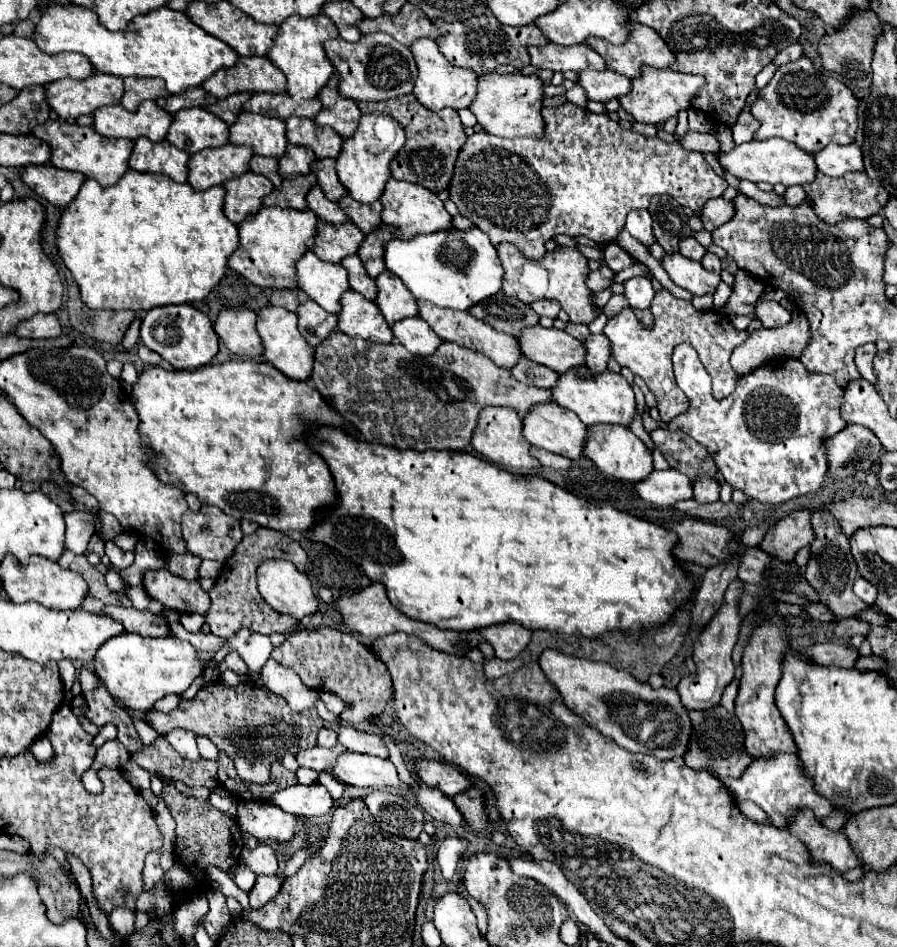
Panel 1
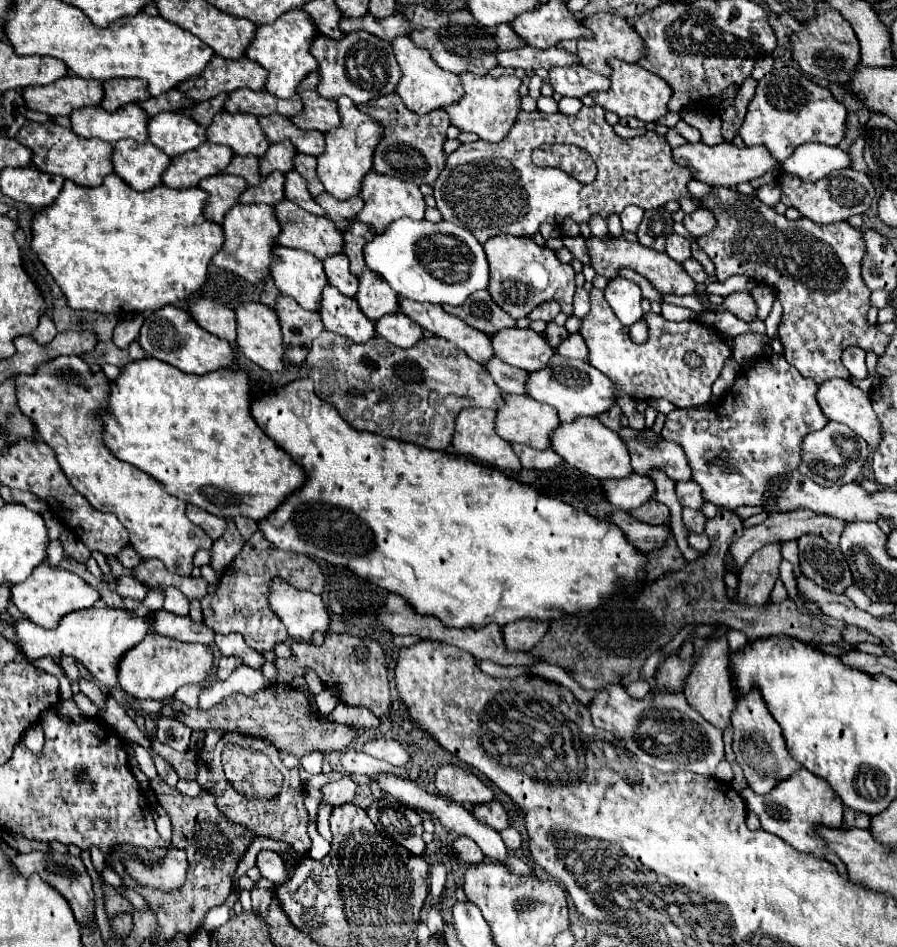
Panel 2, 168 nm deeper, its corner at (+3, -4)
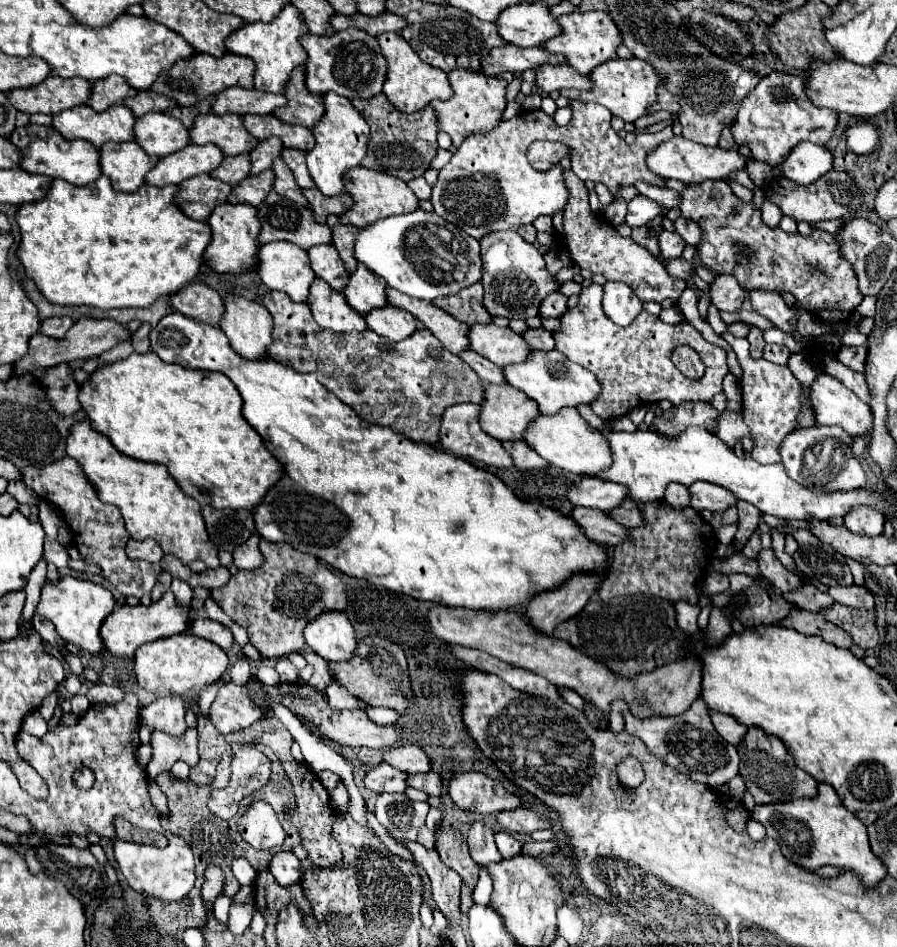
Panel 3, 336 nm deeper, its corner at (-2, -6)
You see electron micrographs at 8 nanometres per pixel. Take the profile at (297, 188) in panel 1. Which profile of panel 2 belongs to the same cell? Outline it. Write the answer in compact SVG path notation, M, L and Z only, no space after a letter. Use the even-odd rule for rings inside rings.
M273 172L259 186L251 186L249 190L245 190L239 202L243 202L243 204L263 202L263 204L275 206L283 200L285 200L285 174Z

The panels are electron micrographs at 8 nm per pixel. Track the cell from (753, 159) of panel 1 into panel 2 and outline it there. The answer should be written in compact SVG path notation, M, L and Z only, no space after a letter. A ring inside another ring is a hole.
M697 142L697 144L683 144L683 146L675 148L673 156L677 158L677 164L687 166L693 172L695 180L701 180L709 186L727 186L727 188L731 188L731 186L761 178L767 172L783 170L781 162L773 160L773 154L765 146L737 148L729 142L723 142L723 144L717 144L717 146L707 146L703 142Z

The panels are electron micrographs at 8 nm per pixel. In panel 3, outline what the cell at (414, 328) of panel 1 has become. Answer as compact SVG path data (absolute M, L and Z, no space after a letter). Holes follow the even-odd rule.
M390 304L370 310L364 316L364 320L370 330L374 330L378 336L384 336L388 340L408 338L416 330L416 318L406 310L398 310L396 306Z

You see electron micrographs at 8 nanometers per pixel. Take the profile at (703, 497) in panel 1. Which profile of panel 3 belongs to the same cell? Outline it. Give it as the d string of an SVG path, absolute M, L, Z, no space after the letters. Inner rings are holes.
M672 482L670 486L666 486L666 492L664 492L664 502L674 506L674 508L682 508L688 504L688 488L686 486L678 486L676 482Z

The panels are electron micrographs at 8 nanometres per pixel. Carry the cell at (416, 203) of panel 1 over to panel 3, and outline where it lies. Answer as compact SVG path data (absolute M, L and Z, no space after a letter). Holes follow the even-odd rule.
M356 166L346 170L344 174L344 188L346 192L352 196L354 204L352 208L340 216L340 220L344 224L352 224L352 226L368 226L370 222L376 222L378 218L386 218L386 216L396 216L396 214L408 214L414 212L418 208L418 198L414 196L414 192L408 188L406 182L390 176L390 174L382 174L364 166Z

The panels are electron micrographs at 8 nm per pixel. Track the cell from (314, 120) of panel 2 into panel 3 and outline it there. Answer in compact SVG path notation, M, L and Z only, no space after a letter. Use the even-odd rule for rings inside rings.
M298 66L292 70L288 82L284 84L284 96L286 96L288 104L282 110L280 108L276 110L278 118L282 118L282 122L312 128L314 122L318 122L318 118L322 118L322 96L316 96L310 90L306 90L304 66Z

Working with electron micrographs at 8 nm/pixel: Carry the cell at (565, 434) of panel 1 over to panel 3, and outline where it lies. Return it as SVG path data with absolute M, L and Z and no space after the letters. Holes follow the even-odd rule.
M486 384L478 424L496 440L522 440L528 422L538 414L534 400L510 384Z

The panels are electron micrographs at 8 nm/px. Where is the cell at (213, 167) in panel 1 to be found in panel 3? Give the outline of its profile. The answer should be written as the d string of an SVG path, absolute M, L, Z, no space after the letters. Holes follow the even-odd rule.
M188 144L186 148L178 150L176 154L168 154L146 174L144 182L150 186L166 186L166 184L180 184L186 178L196 174L210 174L214 168L220 166L224 154L214 144Z

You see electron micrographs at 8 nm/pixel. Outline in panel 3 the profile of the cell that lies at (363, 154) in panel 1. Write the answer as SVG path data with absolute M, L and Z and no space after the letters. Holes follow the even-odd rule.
M328 92L322 96L324 100L324 116L320 118L320 122L312 128L314 134L314 148L306 152L306 164L310 170L310 176L316 184L316 188L326 194L326 196L334 196L344 192L342 188L342 174L354 166L360 166L362 158L366 156L366 142L370 136L370 128L366 124L366 120L358 114L358 110L354 110L354 106L350 106L350 100L344 96L338 96L334 92Z

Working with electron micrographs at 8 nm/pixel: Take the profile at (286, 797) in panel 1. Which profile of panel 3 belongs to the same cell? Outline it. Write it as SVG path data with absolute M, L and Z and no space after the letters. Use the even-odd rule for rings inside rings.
M382 762L380 766L376 766L374 770L368 772L364 782L366 782L368 790L378 792L378 794L380 792L404 792L408 788L406 778L408 778L406 772Z

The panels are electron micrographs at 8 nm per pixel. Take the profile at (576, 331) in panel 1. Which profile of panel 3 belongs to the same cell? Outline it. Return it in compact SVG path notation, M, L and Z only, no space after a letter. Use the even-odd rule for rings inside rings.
M528 328L528 330L522 334L522 338L526 340L526 344L528 344L530 350L544 350L544 352L548 352L548 350L554 348L554 338L552 338L552 334L546 332L546 330L542 330L542 328L538 328L538 330Z

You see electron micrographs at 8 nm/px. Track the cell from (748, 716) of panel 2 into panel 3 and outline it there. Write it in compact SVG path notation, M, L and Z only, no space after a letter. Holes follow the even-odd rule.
M748 728L746 738L738 746L738 752L740 752L740 776L748 792L754 796L756 804L790 802L796 798L814 798L818 794L818 782L804 770L796 768L794 758L788 754L780 738L768 736L760 728Z

